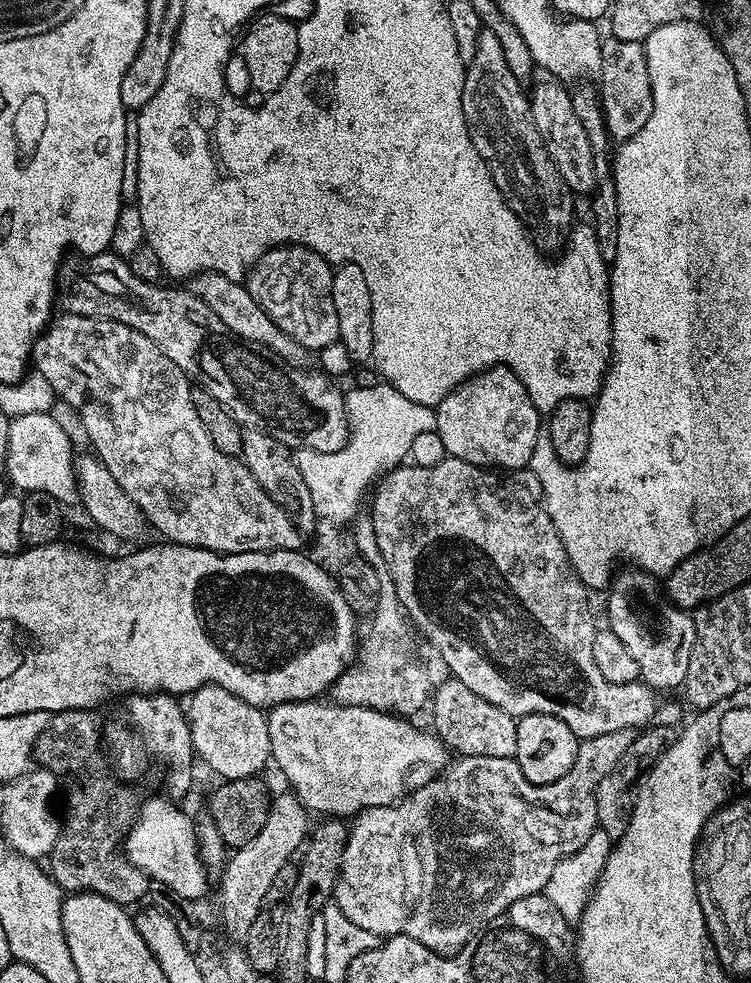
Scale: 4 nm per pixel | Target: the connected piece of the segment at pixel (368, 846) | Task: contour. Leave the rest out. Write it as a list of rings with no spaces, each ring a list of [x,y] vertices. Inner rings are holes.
[[[627,728],[618,730],[614,734],[598,734],[598,738],[581,740],[578,758],[574,758],[574,766],[570,766],[569,772],[562,774],[562,778],[558,778],[558,782],[553,784],[531,784],[522,774],[515,758],[460,756],[453,759],[439,776],[426,782],[424,788],[412,792],[395,804],[368,808],[351,821],[346,850],[340,859],[340,873],[336,879],[335,904],[341,908],[346,918],[354,922],[355,926],[368,930],[379,938],[405,935],[417,939],[418,942],[422,942],[422,946],[435,952],[441,954],[456,952],[475,932],[479,932],[484,925],[502,915],[514,902],[518,902],[518,898],[543,893],[546,882],[550,882],[550,874],[554,871],[554,866],[558,866],[562,858],[574,854],[574,850],[580,849],[586,843],[586,838],[590,838],[592,831],[598,827],[596,823],[598,782],[602,782],[602,778],[606,778],[606,774],[614,770],[614,762],[618,762],[618,758],[626,754],[626,746],[630,746],[633,735],[633,729]]]

